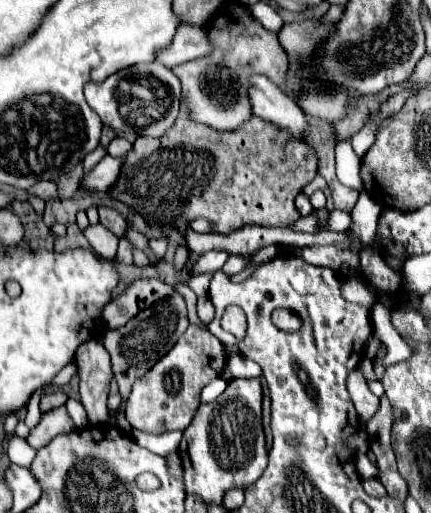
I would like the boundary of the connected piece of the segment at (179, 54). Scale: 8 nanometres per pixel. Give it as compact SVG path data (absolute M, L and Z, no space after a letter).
M208 23L202 25L180 25L174 43L158 53L156 61L166 67L174 67L186 61L194 61L212 53L212 43L208 41Z

